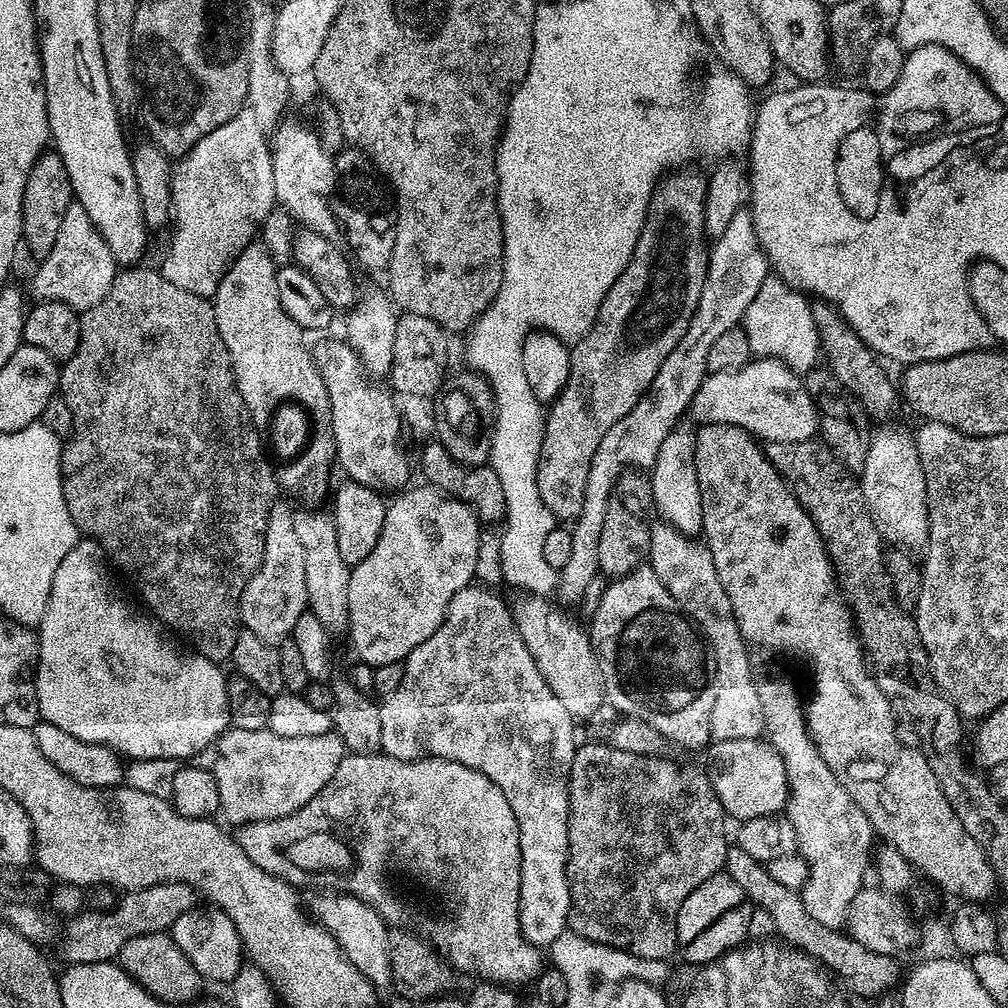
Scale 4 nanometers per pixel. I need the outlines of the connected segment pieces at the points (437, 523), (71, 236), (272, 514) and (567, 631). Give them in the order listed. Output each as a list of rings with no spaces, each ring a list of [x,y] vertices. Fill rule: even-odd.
[[[435,486],[423,487],[409,487],[393,499],[397,499],[393,504],[391,501],[387,505],[382,534],[374,550],[370,550],[370,554],[366,554],[366,558],[351,569],[348,632],[352,636],[352,648],[359,663],[375,666],[399,664],[407,660],[418,645],[426,642],[426,638],[430,638],[430,634],[442,626],[454,594],[473,583],[472,575],[480,560],[480,517],[472,505],[463,504],[455,496],[441,492]]]
[[[73,202],[62,218],[62,230],[58,230],[58,242],[39,261],[40,269],[32,280],[32,292],[40,300],[57,300],[77,310],[83,310],[102,302],[114,282],[118,265],[110,254],[110,246],[94,226],[90,214],[81,204]]]
[[[283,502],[273,504],[269,510],[261,564],[245,586],[239,604],[239,623],[247,631],[258,634],[262,642],[273,646],[279,646],[291,637],[295,622],[308,608],[306,565],[298,533],[294,530],[293,511],[293,505]]]
[[[524,594],[519,598],[521,600],[510,604],[518,634],[522,634],[522,642],[526,642],[526,650],[530,650],[534,662],[538,662],[538,670],[542,670],[542,678],[546,678],[550,690],[558,694],[562,706],[566,706],[568,713],[577,721],[598,715],[600,707],[605,707],[606,695],[602,670],[589,633],[551,608],[545,597]]]

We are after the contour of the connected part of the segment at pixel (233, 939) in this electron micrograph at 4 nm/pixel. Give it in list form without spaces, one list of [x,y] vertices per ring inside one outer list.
[[[215,906],[192,908],[186,914],[182,914],[178,922],[172,924],[170,935],[178,948],[194,964],[194,969],[204,982],[213,980],[216,984],[231,985],[240,967],[246,963],[244,944],[240,940],[238,930],[221,908]]]

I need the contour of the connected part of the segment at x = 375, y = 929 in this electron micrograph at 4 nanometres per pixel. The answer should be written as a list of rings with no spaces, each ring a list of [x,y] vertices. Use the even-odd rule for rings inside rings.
[[[316,894],[312,900],[312,912],[317,924],[322,925],[338,942],[338,946],[344,951],[344,957],[357,968],[367,980],[371,980],[377,989],[383,990],[384,987],[393,983],[391,968],[391,946],[389,925],[383,916],[372,907],[371,904],[362,902],[357,896],[347,894]]]

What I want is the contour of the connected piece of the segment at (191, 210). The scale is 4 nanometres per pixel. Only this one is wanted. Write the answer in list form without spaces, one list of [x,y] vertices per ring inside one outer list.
[[[245,106],[240,109],[238,114],[234,114],[234,118],[230,118],[230,122],[218,126],[218,130],[210,130],[210,134],[203,136],[186,155],[179,157],[179,159],[175,161],[172,170],[172,210],[176,229],[172,232],[172,241],[168,244],[168,253],[165,254],[164,261],[158,264],[158,271],[161,272],[167,280],[174,282],[174,286],[182,286],[182,290],[190,290],[190,294],[198,294],[199,296],[207,296],[209,298],[215,297],[218,286],[220,285],[221,276],[228,271],[236,255],[238,255],[247,244],[253,243],[260,225],[263,224],[268,213],[273,211],[276,203],[277,198],[276,191],[274,190],[274,170],[272,169],[272,149],[270,147],[270,140],[262,130],[262,126],[258,126],[258,118],[254,114],[254,110],[250,110]]]

